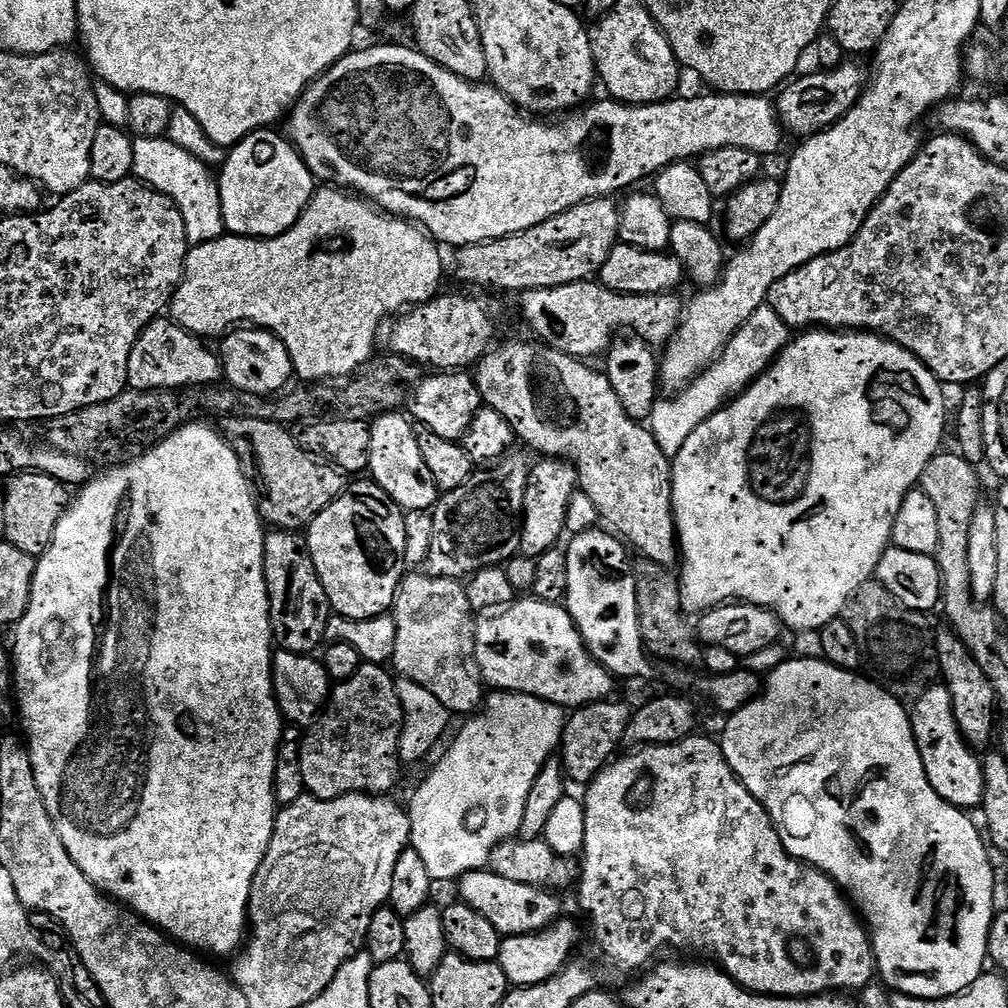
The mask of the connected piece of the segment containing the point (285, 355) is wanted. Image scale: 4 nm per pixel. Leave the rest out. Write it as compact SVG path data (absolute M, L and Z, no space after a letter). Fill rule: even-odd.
M240 326L229 331L219 344L220 366L227 387L234 388L237 392L272 398L283 393L293 383L290 354L284 343L272 332L265 332L263 328Z

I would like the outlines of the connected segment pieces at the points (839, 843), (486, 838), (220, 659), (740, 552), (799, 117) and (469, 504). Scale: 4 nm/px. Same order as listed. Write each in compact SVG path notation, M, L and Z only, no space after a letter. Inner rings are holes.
M823 658L788 660L785 664L778 665L769 674L768 680L766 676L760 695L745 708L740 708L727 717L728 725L724 728L724 740L722 739L724 757L728 759L729 766L735 770L736 777L743 782L746 790L750 790L754 799L768 811L786 851L795 860L802 860L820 872L825 872L858 909L872 941L879 979L893 993L913 996L919 1000L941 1000L947 996L958 996L967 992L976 977L985 971L984 964L988 960L988 935L994 909L997 907L996 876L992 873L992 860L988 857L990 848L977 821L975 824L968 817L971 815L967 811L947 804L934 790L934 786L930 786L912 733L909 709L879 684L861 676L844 668L835 668Z
M504 692L501 697L493 708L485 707L479 714L473 715L469 719L473 720L452 736L452 744L444 749L443 758L421 782L412 801L406 804L412 831L410 847L421 856L433 881L456 882L468 872L488 868L488 859L496 847L519 833L522 810L526 810L526 794L530 794L530 786L534 786L538 770L542 770L544 763L559 749L566 723L566 712L561 705L547 704L537 696L521 692Z
M189 422L180 427L171 436L153 444L147 452L135 458L109 467L100 477L89 479L87 483L75 493L69 508L62 514L58 526L52 535L50 546L37 559L36 572L32 576L32 588L28 592L28 607L24 616L16 621L16 641L10 644L10 652L14 657L14 696L18 701L18 716L24 719L24 728L28 731L27 747L32 754L32 765L38 782L38 790L42 790L42 798L46 802L46 810L58 830L58 838L62 838L62 846L74 858L78 870L86 874L86 878L95 888L99 888L105 896L129 907L137 916L155 924L161 932L171 939L195 950L197 953L209 952L212 956L228 956L232 951L239 949L246 940L248 928L248 899L252 893L252 883L258 874L258 866L262 866L262 858L266 858L266 850L270 846L270 838L274 834L278 805L276 802L276 762L281 751L280 731L286 728L286 721L280 714L280 703L276 701L276 689L272 686L272 658L274 655L274 641L272 638L272 623L270 622L270 602L268 601L268 587L264 573L264 537L265 525L260 518L257 497L254 495L253 485L250 483L249 473L242 463L240 455L224 440L223 435L208 422Z
M808 330L800 336L793 339L784 351L780 353L772 362L772 366L765 370L760 377L752 383L751 386L745 388L739 396L730 404L725 404L719 412L713 414L706 422L702 422L702 426L698 426L698 430L694 430L694 434L690 434L690 438L686 438L686 446L682 446L682 450L678 450L678 454L671 461L672 465L672 517L676 520L676 535L678 537L678 583L680 585L680 602L684 607L685 613L703 614L712 608L718 608L722 604L731 604L733 602L743 602L752 604L755 608L767 608L775 612L779 618L781 625L785 629L793 628L796 632L812 632L815 633L821 628L825 628L831 620L837 619L848 607L852 601L852 595L860 589L864 584L869 583L875 577L876 567L882 558L882 554L892 544L892 527L894 526L894 518L898 518L898 510L902 506L902 502L906 498L908 492L913 491L920 483L920 475L922 470L926 470L926 466L930 462L930 458L941 451L942 444L940 439L944 436L944 392L941 381L920 359L914 354L910 354L902 346L898 346L893 340L886 340L883 336L875 335L871 332L861 332L859 330Z
M843 62L836 69L815 71L801 80L793 79L779 93L781 96L775 97L774 100L776 114L780 117L785 133L792 135L793 132L794 135L800 136L799 138L815 136L817 132L825 132L827 128L836 124L859 102L860 95L866 87L865 69L863 72L856 64Z
M509 454L487 470L473 471L471 478L462 486L458 486L458 490L443 493L437 499L435 508L430 512L433 520L433 536L430 538L426 561L427 575L463 581L465 578L475 576L483 568L503 566L519 553L520 520L517 505L515 508L512 503L515 500L516 503L523 501L529 467L529 461L526 462L515 454Z

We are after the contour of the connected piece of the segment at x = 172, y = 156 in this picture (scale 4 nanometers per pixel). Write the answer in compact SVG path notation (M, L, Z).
M139 138L134 143L132 176L142 184L168 196L178 206L182 222L186 222L186 238L189 245L205 244L225 235L224 215L220 201L220 185L211 172L192 152L187 152L172 138Z

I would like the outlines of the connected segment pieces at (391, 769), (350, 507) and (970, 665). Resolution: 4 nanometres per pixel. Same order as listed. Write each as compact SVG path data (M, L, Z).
M364 662L349 680L341 680L331 689L328 703L305 731L309 732L300 744L300 756L298 752L300 773L307 795L316 796L319 800L333 800L355 792L367 792L370 796L391 793L402 769L400 731L404 725L396 682L397 677L385 665Z
M374 482L368 484L352 484L349 483L344 489L344 493L334 501L330 506L326 506L306 529L306 539L308 549L310 550L310 558L314 562L314 570L318 570L318 578L324 587L324 599L330 605L331 611L338 616L345 616L348 620L369 620L375 616L383 616L392 607L392 603L396 601L396 592L400 588L406 575L406 565L404 563L404 555L406 554L406 522L405 511L394 502L394 498L390 498L390 494L386 494L386 490L382 490Z
M944 626L936 632L936 653L940 663L940 676L944 687L950 690L950 698L954 706L954 718L958 722L958 730L964 736L964 740L973 749L984 750L993 743L992 727L996 724L996 708L998 701L996 691L982 671L982 666L974 662L970 650L962 642L962 638L956 635L951 627Z

